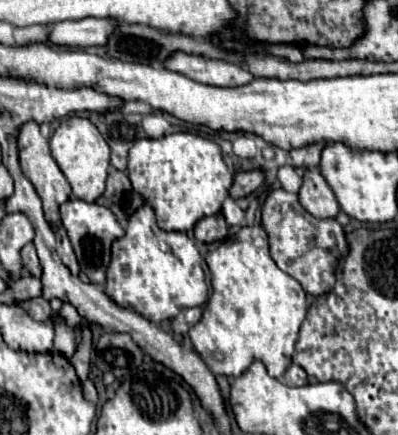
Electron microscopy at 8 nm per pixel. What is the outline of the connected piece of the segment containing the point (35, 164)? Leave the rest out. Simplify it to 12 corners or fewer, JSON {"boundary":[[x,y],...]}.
{"boundary":[[37,123],[17,135],[19,163],[37,189],[57,237],[57,255],[71,275],[79,263],[59,207],[71,185],[51,157]]}

